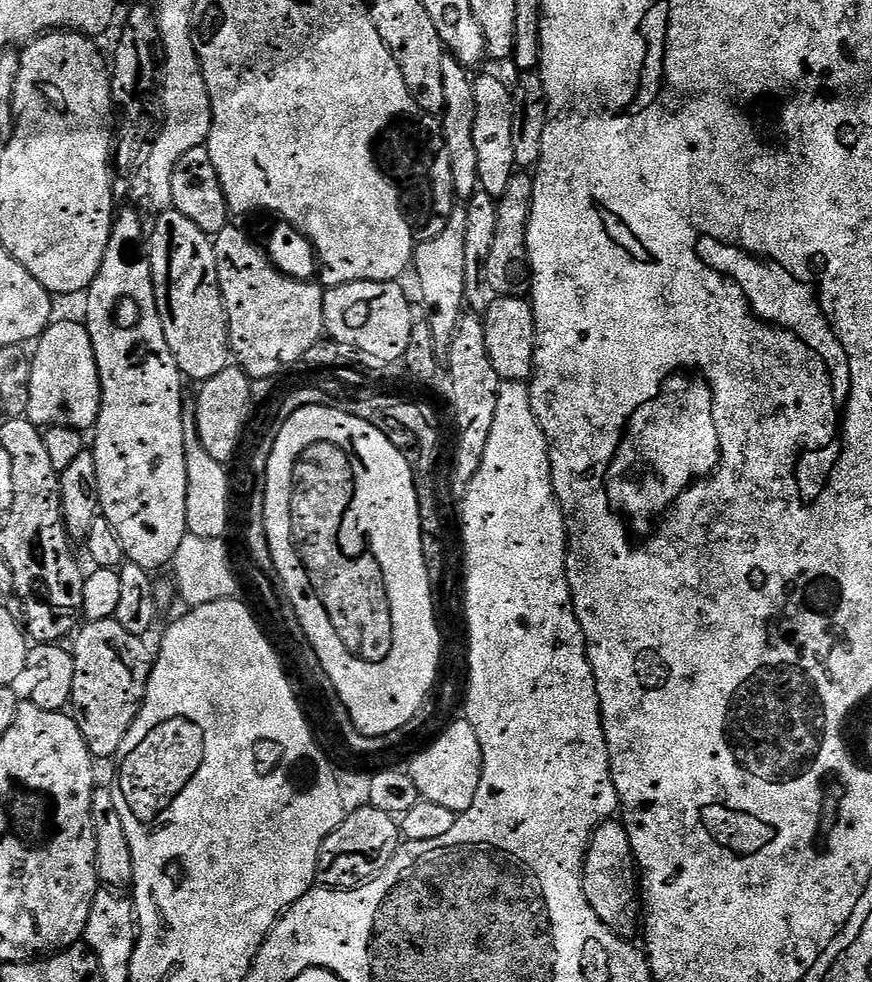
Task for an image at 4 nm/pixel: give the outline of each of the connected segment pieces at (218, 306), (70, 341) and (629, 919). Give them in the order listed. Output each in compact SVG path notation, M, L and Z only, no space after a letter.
M164 210L159 213L160 216L156 220L156 225L151 225L150 240L152 236L152 245L149 243L146 248L148 261L152 263L152 281L156 287L156 301L158 302L158 310L162 318L162 330L166 334L166 342L170 346L170 350L174 354L174 358L178 362L181 373L189 381L203 382L214 378L214 374L222 374L224 368L230 364L230 341L228 338L228 315L226 314L226 306L224 305L224 296L220 293L220 279L218 278L218 270L216 269L216 246L213 237L209 233L198 230L198 226L194 226L194 222L190 222L190 218L186 218L186 214L175 210Z
M60 320L48 325L31 353L30 402L27 419L37 426L61 424L67 428L92 430L100 416L100 371L87 327L76 320Z
M619 819L607 820L605 824L596 827L596 833L592 836L592 842L588 847L588 857L584 860L584 889L590 906L594 906L594 912L607 928L612 929L618 936L631 937L631 932L637 931L642 920L642 884L638 879L638 865L636 855L630 844L630 834L626 826Z

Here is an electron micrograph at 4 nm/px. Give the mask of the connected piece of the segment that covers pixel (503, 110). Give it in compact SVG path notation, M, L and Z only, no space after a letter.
M476 76L474 80L474 150L478 150L480 188L494 197L501 197L518 169L516 167L516 106L514 92L496 76Z

